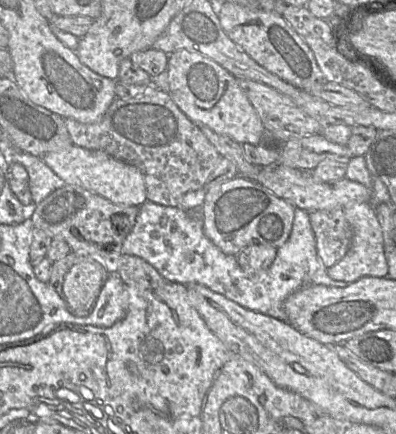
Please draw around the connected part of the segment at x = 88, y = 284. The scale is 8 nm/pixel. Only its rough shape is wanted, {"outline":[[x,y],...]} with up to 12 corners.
{"outline":[[82,256],[64,277],[68,311],[88,316],[109,276]]}

